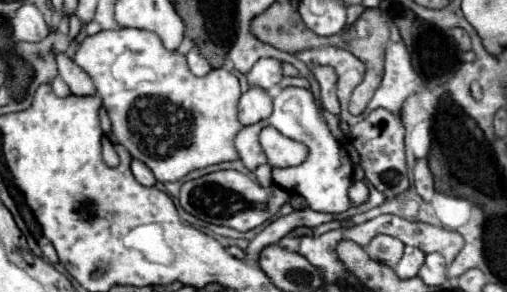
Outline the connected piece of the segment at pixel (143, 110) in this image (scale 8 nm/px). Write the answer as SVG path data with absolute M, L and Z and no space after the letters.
M139 28L101 30L77 44L75 64L81 66L95 82L97 96L101 96L105 110L113 122L113 134L129 154L149 166L157 182L177 182L191 170L207 168L211 164L239 160L235 150L235 134L243 128L237 118L237 102L241 96L239 80L225 68L211 70L205 76L195 76L187 68L185 56L163 46L153 32Z

